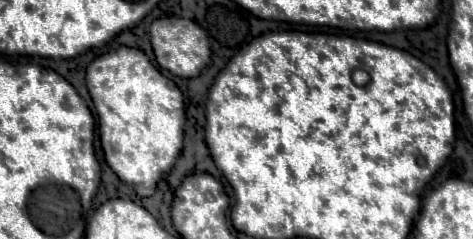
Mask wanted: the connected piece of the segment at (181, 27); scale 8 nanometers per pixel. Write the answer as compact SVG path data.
M170 16L170 18L154 20L150 26L150 42L160 68L180 78L196 78L210 60L210 44L206 32L194 20L188 18Z

